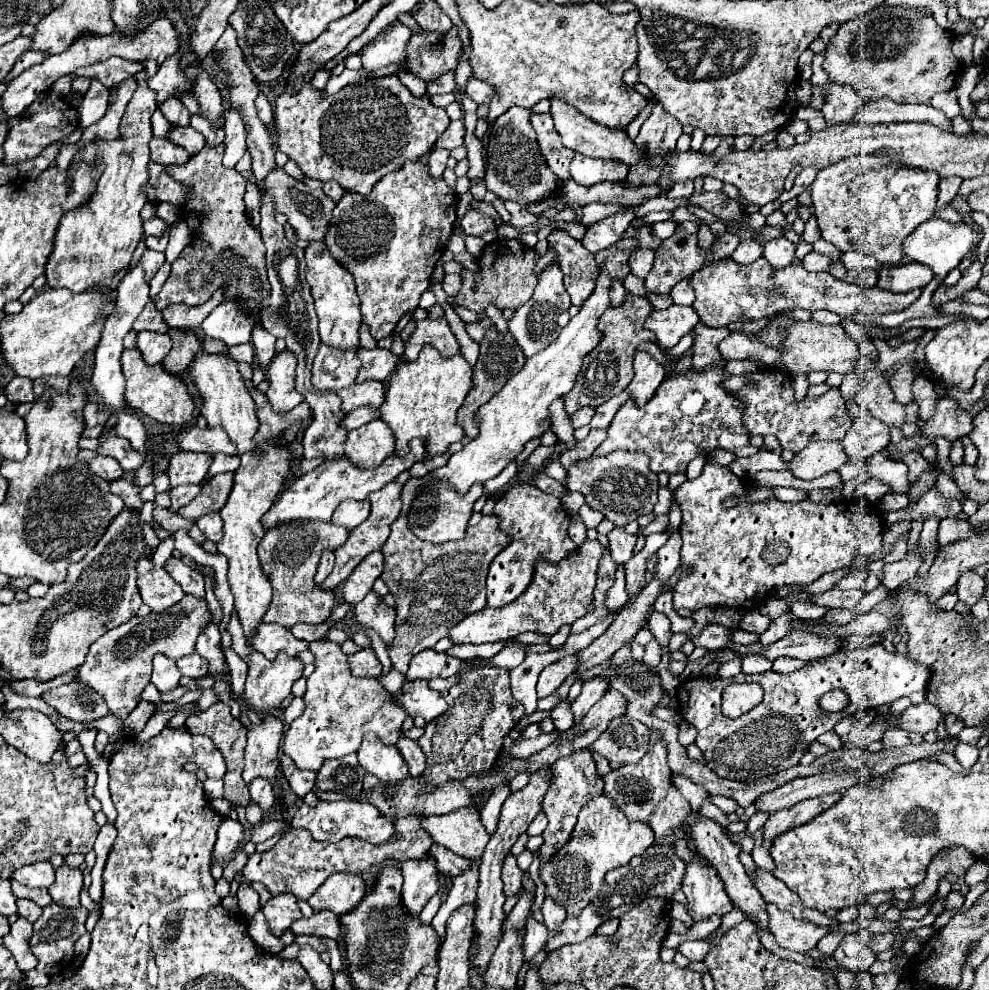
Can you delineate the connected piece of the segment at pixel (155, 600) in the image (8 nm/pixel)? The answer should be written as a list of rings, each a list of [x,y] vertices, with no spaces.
[[[141,558],[137,566],[137,586],[143,602],[155,612],[177,604],[185,592],[181,586],[159,566],[153,566],[149,558]]]

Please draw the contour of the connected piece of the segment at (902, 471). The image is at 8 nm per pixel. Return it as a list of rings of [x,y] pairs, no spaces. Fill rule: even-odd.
[[[877,452],[867,460],[865,472],[887,484],[893,490],[893,494],[907,494],[909,490],[909,468],[905,462],[889,460]]]

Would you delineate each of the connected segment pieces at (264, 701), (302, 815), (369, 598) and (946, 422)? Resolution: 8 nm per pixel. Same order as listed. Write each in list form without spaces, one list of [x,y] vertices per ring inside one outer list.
[[[235,612],[231,616],[231,622],[227,624],[227,632],[233,636],[233,650],[247,662],[249,672],[247,672],[247,682],[245,682],[245,702],[261,712],[271,712],[281,708],[281,702],[285,696],[291,694],[291,686],[293,682],[301,676],[303,672],[303,664],[287,654],[279,654],[279,658],[275,660],[267,660],[263,654],[259,654],[257,650],[253,650],[251,646],[247,646],[247,642],[243,642],[243,630],[239,630],[239,622],[235,622]]]
[[[339,800],[339,802],[321,802],[319,806],[311,808],[303,804],[295,818],[291,820],[293,828],[305,828],[313,834],[315,840],[327,840],[327,842],[337,842],[345,836],[355,836],[361,840],[367,840],[371,844],[387,844],[391,836],[395,834],[393,820],[379,814],[379,810],[373,804],[357,802],[357,800]]]
[[[369,592],[359,604],[355,604],[353,612],[357,622],[363,628],[375,630],[385,642],[385,648],[389,650],[395,638],[395,610],[385,606],[383,598],[379,598],[375,592]]]
[[[941,398],[937,402],[937,410],[935,414],[927,420],[927,424],[921,428],[921,436],[913,436],[913,438],[903,438],[903,442],[897,444],[889,444],[887,450],[901,450],[901,452],[909,452],[909,450],[919,450],[921,446],[927,446],[933,442],[935,436],[943,436],[947,440],[957,440],[961,436],[967,436],[973,430],[973,418],[969,416],[967,410],[961,410],[959,404],[953,398]]]

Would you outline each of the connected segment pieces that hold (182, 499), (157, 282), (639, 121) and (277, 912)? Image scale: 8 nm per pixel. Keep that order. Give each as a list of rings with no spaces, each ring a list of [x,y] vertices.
[[[181,484],[181,486],[175,486],[169,490],[169,496],[171,496],[171,512],[179,510],[181,506],[189,504],[197,494],[199,494],[201,486],[199,484]]]
[[[164,264],[161,268],[157,271],[156,275],[150,280],[150,292],[149,295],[153,298],[159,293],[163,284],[166,282],[167,278],[170,276],[171,272],[171,265]]]
[[[648,99],[646,107],[641,111],[641,113],[634,119],[634,121],[628,126],[627,133],[629,134],[629,137],[631,140],[634,140],[642,126],[642,124],[646,121],[646,119],[649,117],[650,112],[654,106],[653,102]]]
[[[289,892],[273,896],[263,906],[263,914],[265,914],[265,920],[267,920],[271,934],[275,934],[275,936],[281,936],[285,930],[289,930],[289,926],[295,918],[301,918],[297,898]]]

